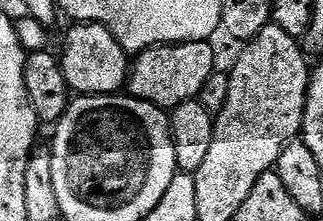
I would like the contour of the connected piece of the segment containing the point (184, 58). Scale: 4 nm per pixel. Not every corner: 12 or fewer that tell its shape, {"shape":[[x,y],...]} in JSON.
{"shape":[[207,40],[160,44],[131,61],[126,92],[171,110],[217,71]]}

